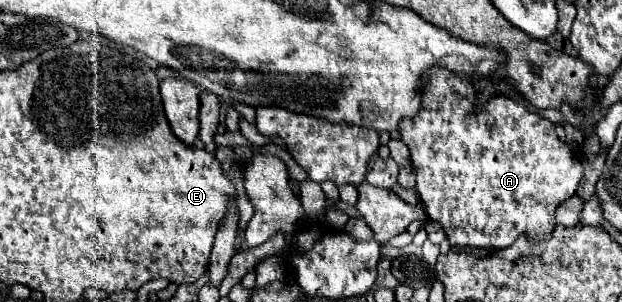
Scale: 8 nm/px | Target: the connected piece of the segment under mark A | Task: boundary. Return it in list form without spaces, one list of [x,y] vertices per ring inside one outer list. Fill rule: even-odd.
[[[434,70],[434,74],[426,74],[426,78],[430,78],[430,90],[426,90],[426,98],[422,98],[420,112],[402,122],[400,134],[410,148],[416,170],[416,190],[428,220],[442,226],[452,248],[494,252],[508,248],[520,236],[526,236],[532,244],[548,240],[556,228],[556,208],[576,194],[584,178],[582,160],[574,154],[570,142],[562,142],[556,136],[552,122],[510,98],[492,98],[474,112],[476,92],[472,92],[462,78],[454,78],[444,70]]]

